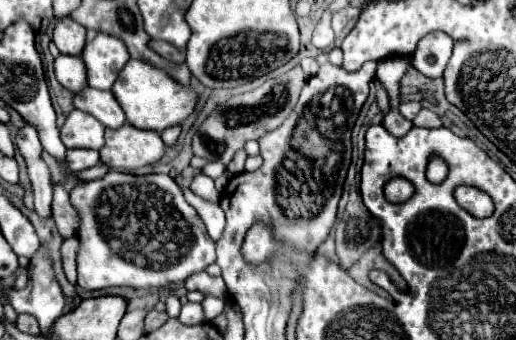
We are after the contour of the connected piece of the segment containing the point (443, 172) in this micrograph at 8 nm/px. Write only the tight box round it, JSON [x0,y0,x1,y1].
[427,158,447,184]

